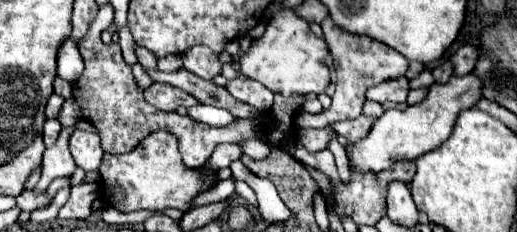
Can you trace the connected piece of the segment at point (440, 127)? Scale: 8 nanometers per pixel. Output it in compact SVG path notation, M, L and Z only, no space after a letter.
M474 72L466 76L452 76L446 84L434 82L428 88L428 96L420 104L408 106L404 112L386 110L376 120L372 132L364 140L346 146L350 166L360 174L380 172L384 168L390 168L396 160L412 160L438 148L450 136L456 124L458 110L468 110L476 106L480 98L482 98L482 82Z

